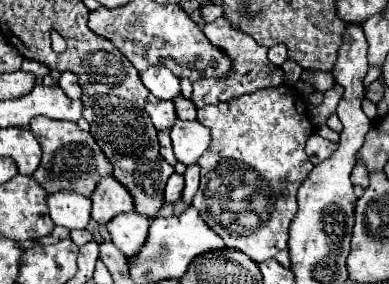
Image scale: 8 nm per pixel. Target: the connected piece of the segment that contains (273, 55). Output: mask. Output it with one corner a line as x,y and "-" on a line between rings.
276,45
272,49
268,49
268,61
276,67
280,67
286,61
286,47
284,45

